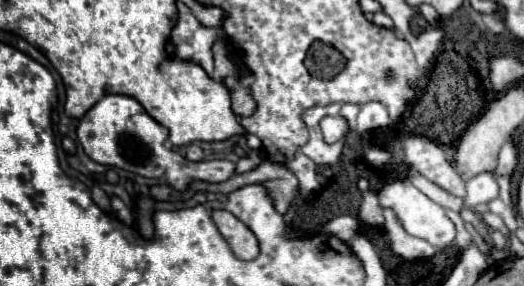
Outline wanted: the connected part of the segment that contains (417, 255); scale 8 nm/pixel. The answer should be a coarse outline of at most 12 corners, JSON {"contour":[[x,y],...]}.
{"contour":[[392,209],[384,229],[396,255],[412,261],[436,253],[428,241],[408,235]]}

